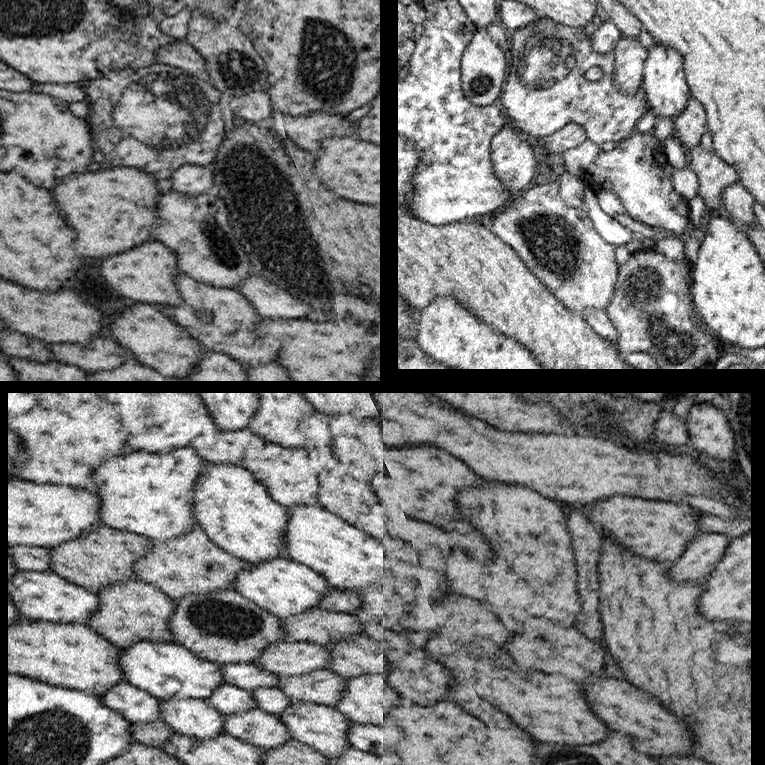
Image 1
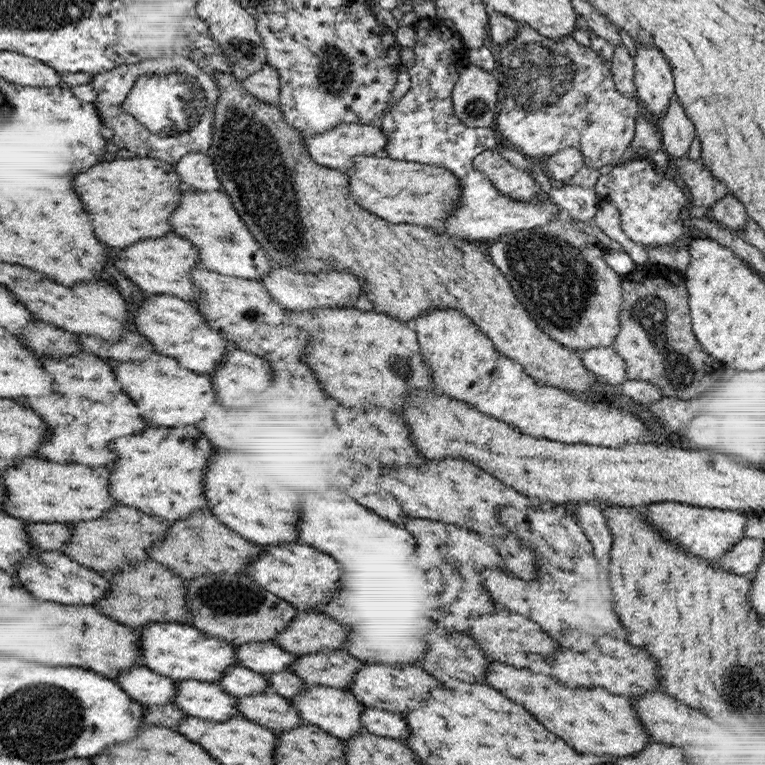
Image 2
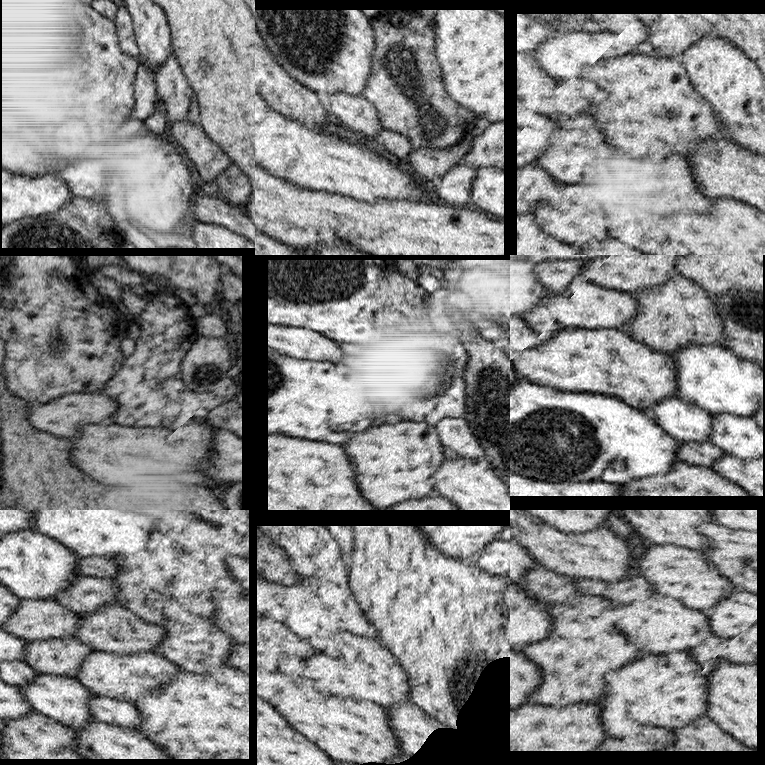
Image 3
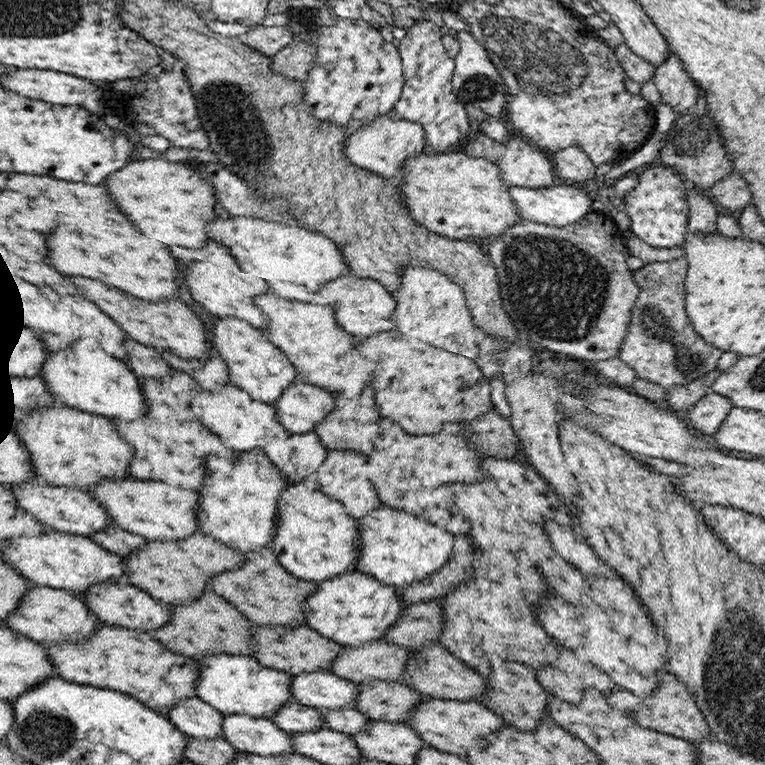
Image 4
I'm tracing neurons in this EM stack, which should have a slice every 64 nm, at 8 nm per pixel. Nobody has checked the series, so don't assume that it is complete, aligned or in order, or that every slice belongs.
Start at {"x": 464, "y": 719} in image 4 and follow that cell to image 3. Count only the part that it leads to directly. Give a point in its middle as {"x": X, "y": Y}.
{"x": 125, "y": 676}

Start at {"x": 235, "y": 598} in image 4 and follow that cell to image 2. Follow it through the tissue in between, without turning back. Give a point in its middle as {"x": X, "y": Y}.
{"x": 202, "y": 544}

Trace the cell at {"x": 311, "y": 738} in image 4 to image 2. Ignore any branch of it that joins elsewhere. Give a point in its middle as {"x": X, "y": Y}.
{"x": 270, "y": 710}

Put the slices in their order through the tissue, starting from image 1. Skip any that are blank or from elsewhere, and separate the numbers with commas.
1, 2, 3, 4

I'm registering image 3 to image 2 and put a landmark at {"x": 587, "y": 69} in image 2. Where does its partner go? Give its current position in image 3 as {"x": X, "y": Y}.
{"x": 88, "y": 35}

